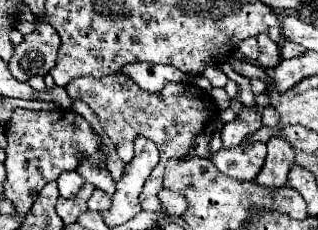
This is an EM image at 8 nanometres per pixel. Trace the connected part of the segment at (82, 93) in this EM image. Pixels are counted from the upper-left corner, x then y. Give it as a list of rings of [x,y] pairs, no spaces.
[[[107,75],[101,79],[95,77],[79,77],[71,81],[71,85],[65,85],[67,93],[73,99],[79,99],[89,105],[89,109],[97,115],[105,135],[115,145],[119,159],[129,163],[133,159],[133,143],[135,137],[143,135],[151,139],[159,149],[159,165],[153,169],[153,173],[147,179],[147,185],[143,187],[143,193],[139,195],[141,207],[147,211],[161,213],[161,203],[157,199],[157,191],[163,187],[163,169],[165,163],[173,157],[187,157],[189,151],[195,145],[195,137],[217,117],[217,105],[193,83],[167,83],[161,91],[149,93],[139,89],[133,81],[129,81],[123,75]]]

